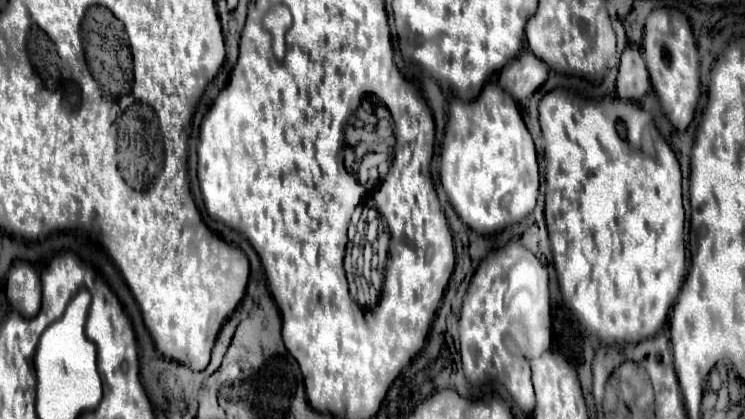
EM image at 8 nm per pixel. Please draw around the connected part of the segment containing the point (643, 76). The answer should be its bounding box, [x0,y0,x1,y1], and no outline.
[616,45,650,101]

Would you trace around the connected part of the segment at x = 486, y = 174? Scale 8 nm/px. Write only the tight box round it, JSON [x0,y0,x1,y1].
[440,83,540,235]

